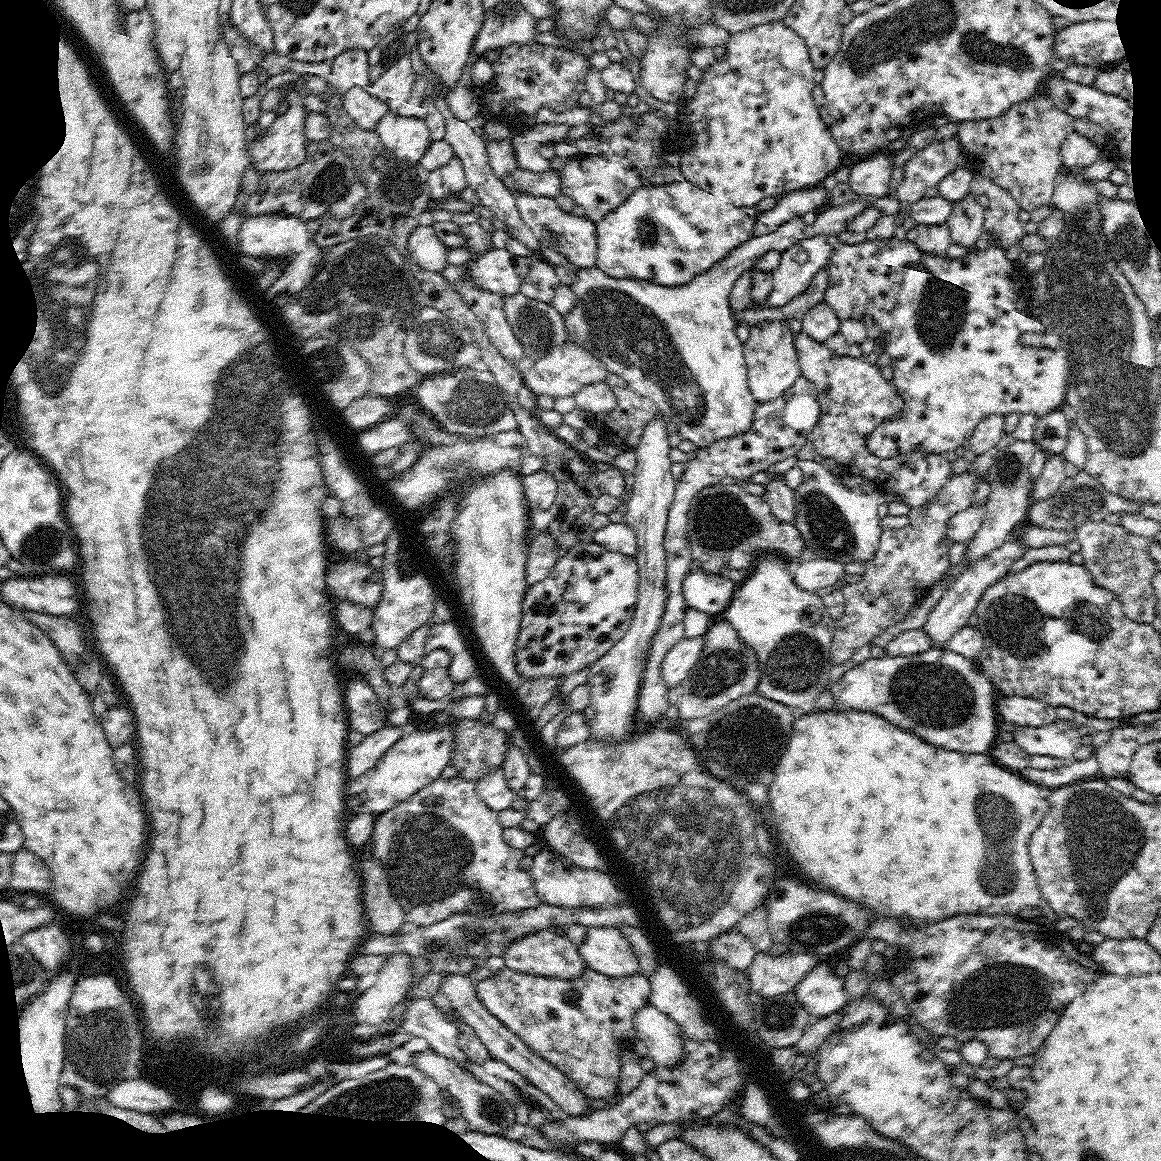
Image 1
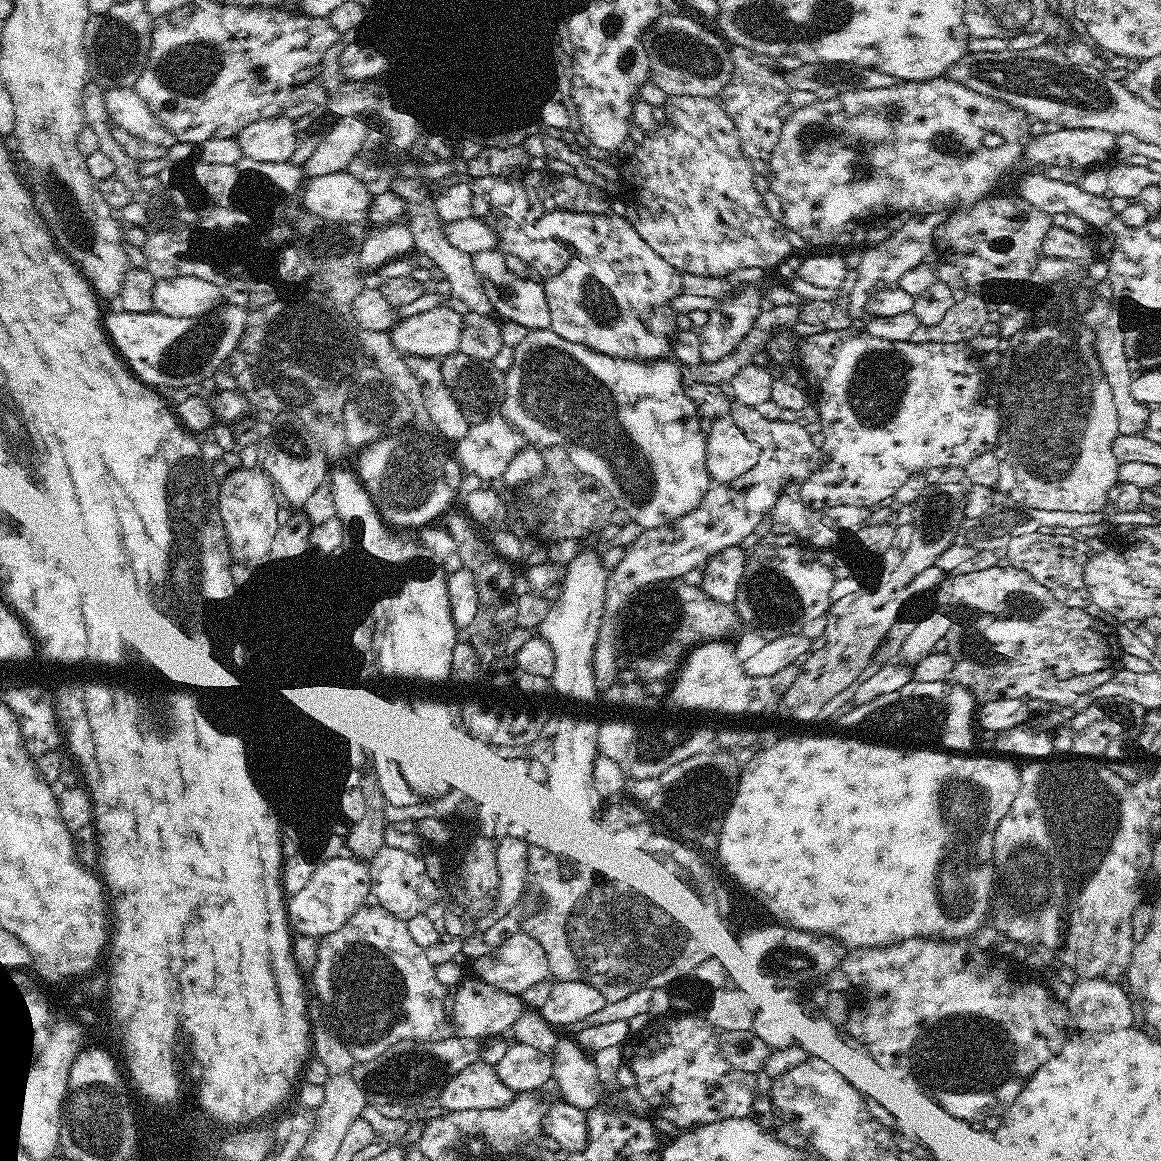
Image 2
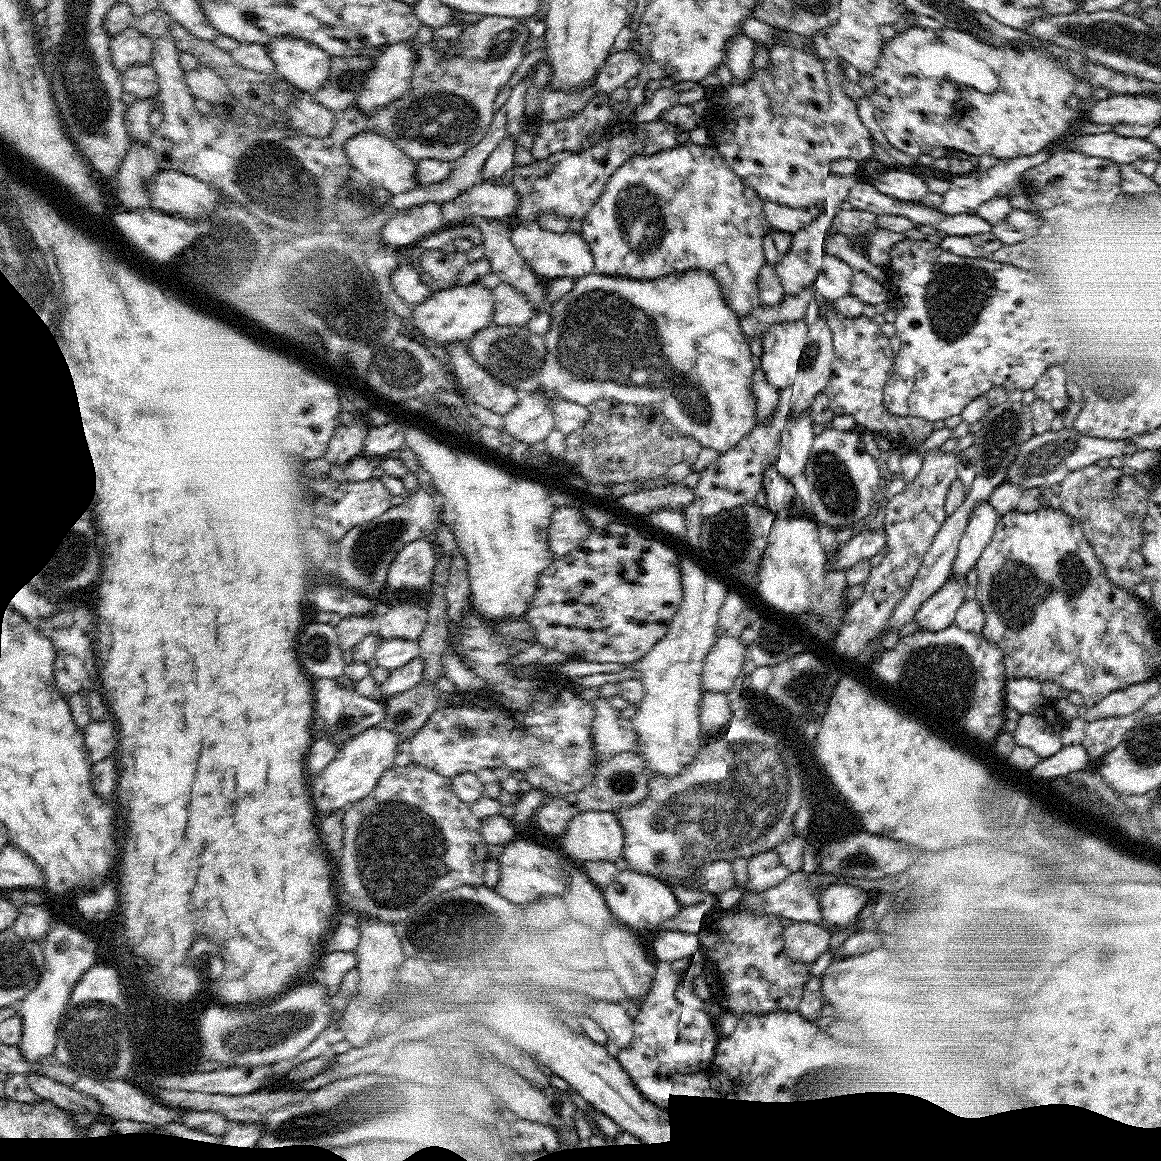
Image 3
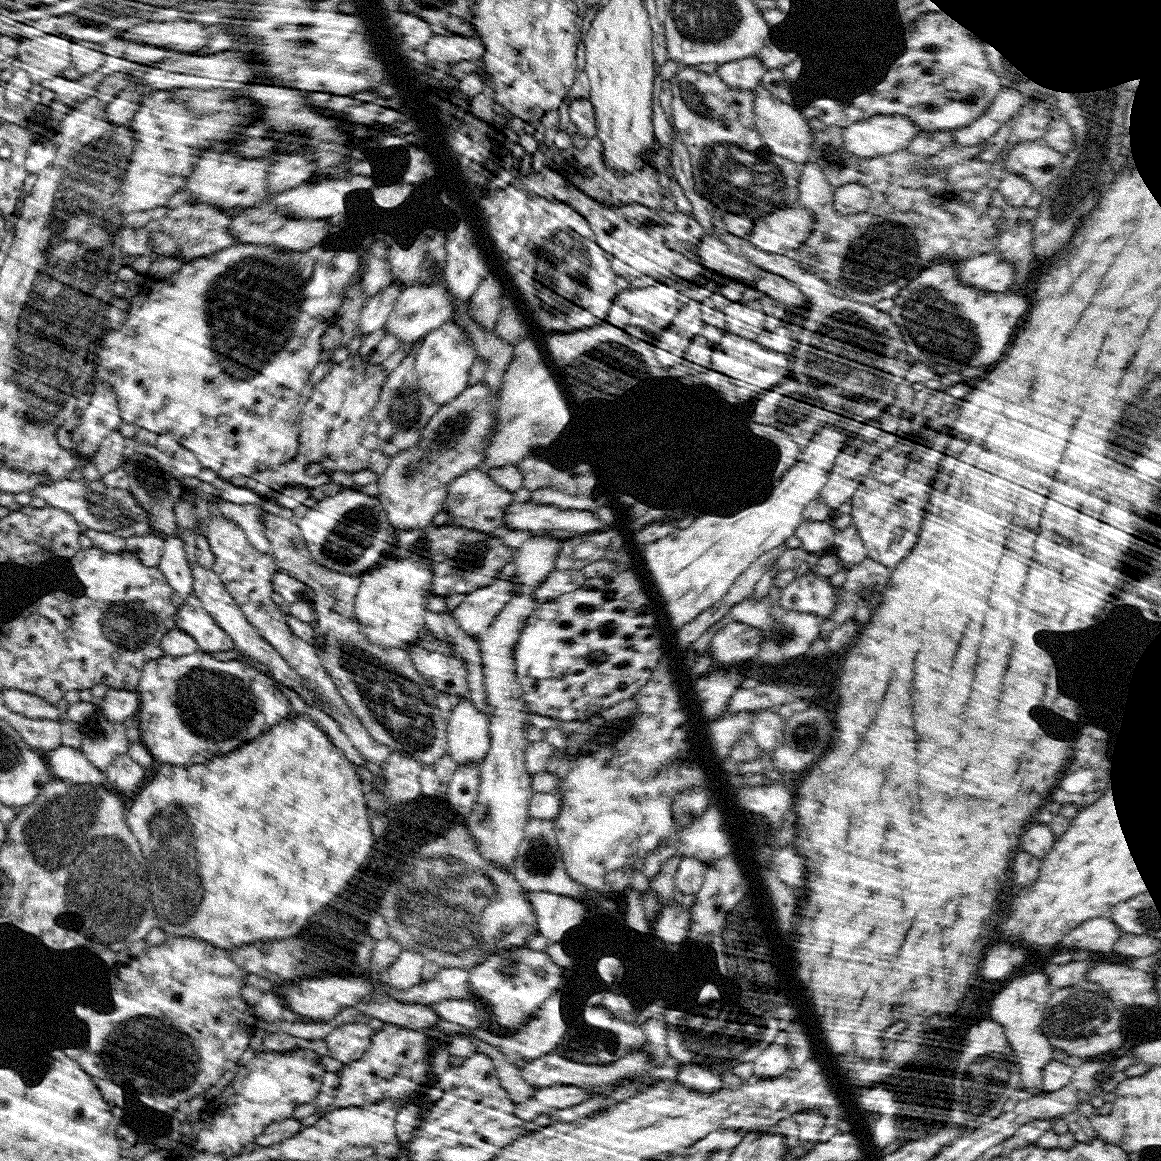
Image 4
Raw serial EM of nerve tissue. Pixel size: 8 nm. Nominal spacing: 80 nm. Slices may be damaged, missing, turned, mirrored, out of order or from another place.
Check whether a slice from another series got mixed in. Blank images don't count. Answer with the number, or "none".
none

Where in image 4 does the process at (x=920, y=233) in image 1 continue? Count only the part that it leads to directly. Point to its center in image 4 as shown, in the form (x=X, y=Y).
(x=255, y=223)

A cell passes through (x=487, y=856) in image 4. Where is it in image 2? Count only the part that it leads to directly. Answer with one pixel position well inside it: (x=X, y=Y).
(x=568, y=744)

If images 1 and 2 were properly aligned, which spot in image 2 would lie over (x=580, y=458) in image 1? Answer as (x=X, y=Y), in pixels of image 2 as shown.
(x=504, y=546)

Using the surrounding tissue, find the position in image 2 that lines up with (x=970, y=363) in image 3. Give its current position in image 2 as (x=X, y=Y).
(x=901, y=454)

